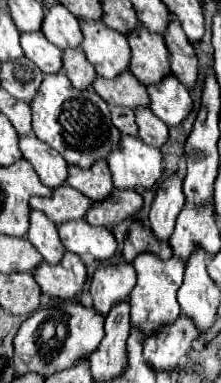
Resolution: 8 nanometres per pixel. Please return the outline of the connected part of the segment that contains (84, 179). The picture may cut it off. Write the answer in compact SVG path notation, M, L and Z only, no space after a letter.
M93 162L89 170L81 170L77 166L69 166L69 176L65 180L69 186L83 192L93 202L101 202L113 190L113 180L109 174L107 162Z

